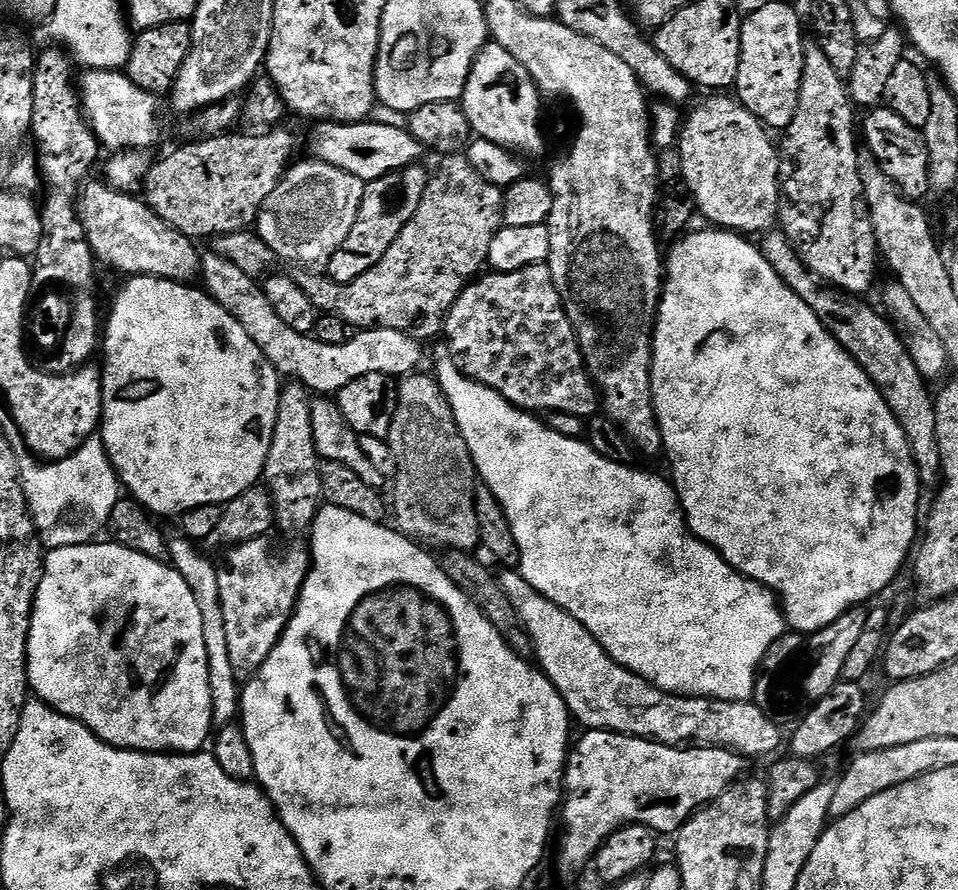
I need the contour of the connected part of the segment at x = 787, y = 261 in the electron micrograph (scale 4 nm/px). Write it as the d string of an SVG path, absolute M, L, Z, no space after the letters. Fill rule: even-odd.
M769 231L761 240L764 241L759 241L758 247L764 253L766 262L770 262L774 274L778 274L778 278L782 278L782 282L786 282L786 286L790 286L790 290L794 290L794 294L798 294L798 298L802 298L802 302L806 302L806 306L814 310L824 329L851 354L854 362L858 362L858 366L862 366L864 373L874 382L886 406L890 406L894 418L898 418L902 434L906 434L906 442L910 446L910 454L914 458L921 485L925 489L935 489L941 482L941 475L937 433L934 427L934 392L926 383L918 366L914 366L914 358L908 353L907 344L893 328L891 320L879 311L876 313L870 305L863 304L860 301L863 299L852 294L839 296L831 287L817 280L801 262L799 254L783 231Z

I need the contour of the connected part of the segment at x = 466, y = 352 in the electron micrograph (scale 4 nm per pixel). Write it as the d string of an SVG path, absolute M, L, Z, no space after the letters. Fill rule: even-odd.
M547 263L526 266L513 272L489 271L473 280L464 287L449 310L448 317L444 319L442 336L448 339L447 355L451 356L462 375L493 388L502 399L521 408L523 412L561 412L585 418L597 415L596 385L584 368L572 323L564 313L564 303L560 300L558 286L554 286L554 278Z

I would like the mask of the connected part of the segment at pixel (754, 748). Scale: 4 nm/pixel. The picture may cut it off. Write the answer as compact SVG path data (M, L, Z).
M504 570L498 576L502 590L506 590L506 598L510 598L514 611L526 630L532 643L532 652L536 656L535 663L541 672L554 682L558 694L566 702L568 711L577 725L584 730L599 730L601 732L621 732L627 736L643 736L650 740L658 740L662 744L673 746L688 746L695 742L700 746L714 748L729 748L745 758L751 756L768 756L780 744L781 725L773 720L768 713L763 712L754 702L726 702L725 700L708 700L705 696L675 696L672 692L663 692L646 682L638 674L626 670L592 637L590 630L578 622L562 606L550 602L518 570Z

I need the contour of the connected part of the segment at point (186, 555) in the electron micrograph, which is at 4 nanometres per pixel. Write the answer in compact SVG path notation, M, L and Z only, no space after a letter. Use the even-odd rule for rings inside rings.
M183 538L169 541L168 558L171 565L186 580L197 601L202 617L202 634L206 643L207 668L210 670L210 698L213 725L221 728L231 725L239 715L240 684L230 664L226 643L226 626L223 621L221 598L218 594L217 565L204 558L191 541Z

